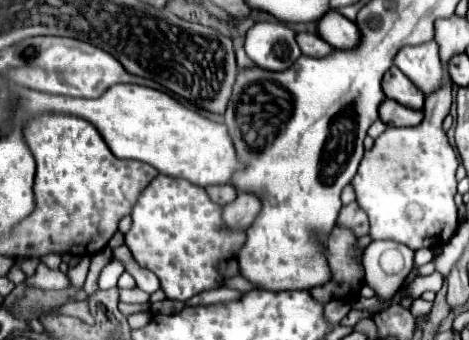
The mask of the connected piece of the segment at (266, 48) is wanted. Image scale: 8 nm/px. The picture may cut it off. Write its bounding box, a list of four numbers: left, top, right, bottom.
[246,21,302,71]

